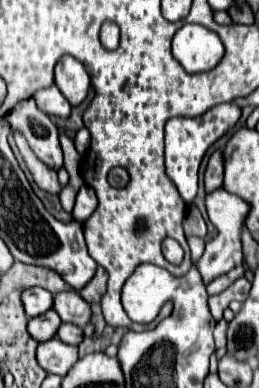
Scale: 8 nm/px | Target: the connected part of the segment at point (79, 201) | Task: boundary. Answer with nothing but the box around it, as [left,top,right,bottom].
[72,187,98,223]

